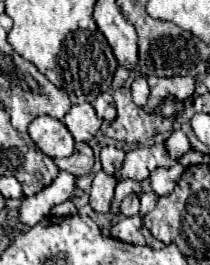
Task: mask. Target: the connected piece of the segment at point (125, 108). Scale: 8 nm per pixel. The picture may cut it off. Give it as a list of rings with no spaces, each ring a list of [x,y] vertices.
[[[118,88],[112,92],[116,100],[117,117],[107,129],[107,136],[128,144],[146,144],[158,132],[172,128],[172,118],[158,114],[146,114],[132,102],[130,88]]]

